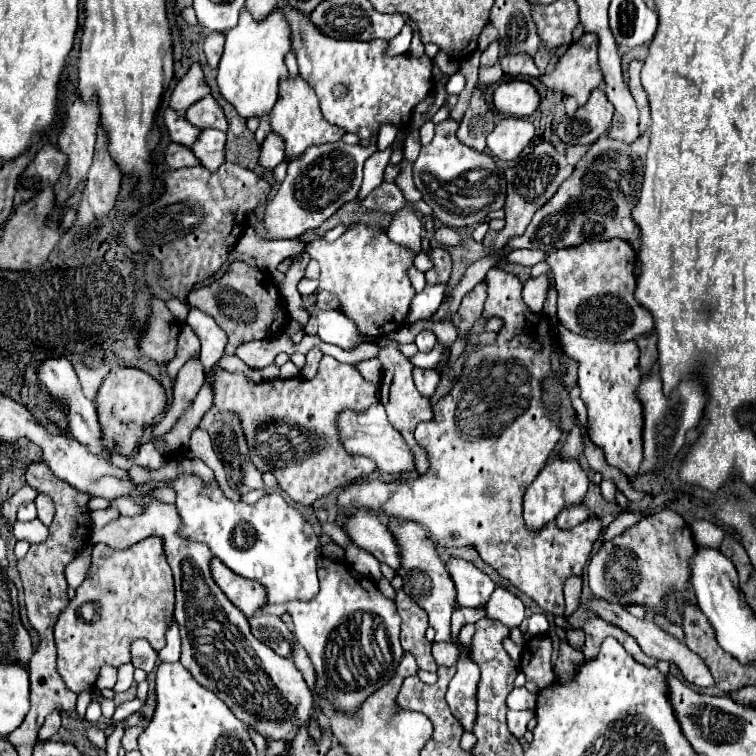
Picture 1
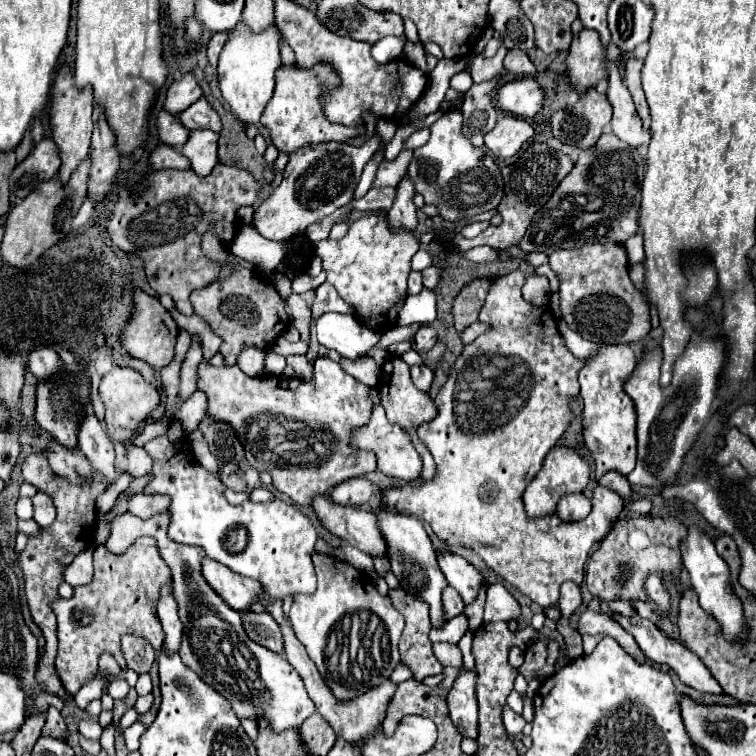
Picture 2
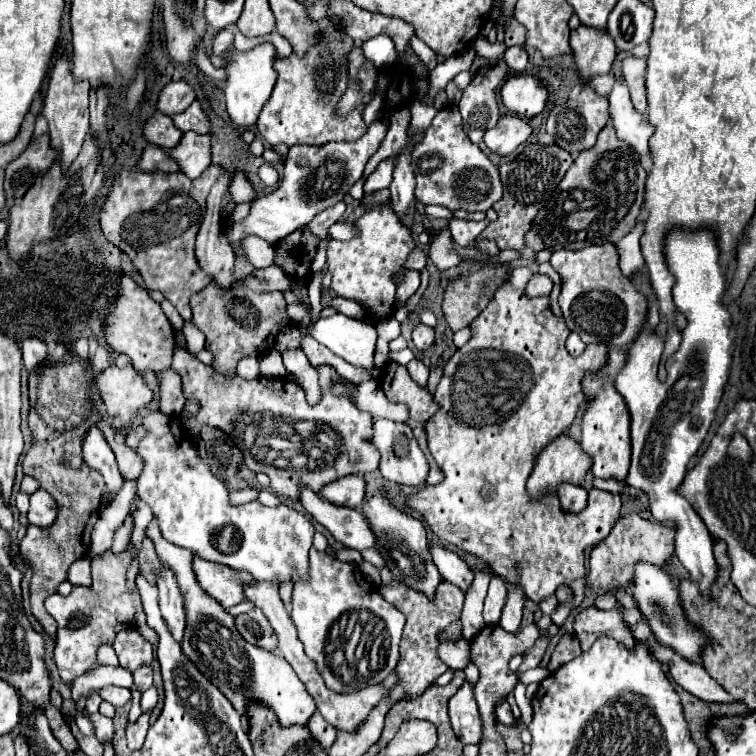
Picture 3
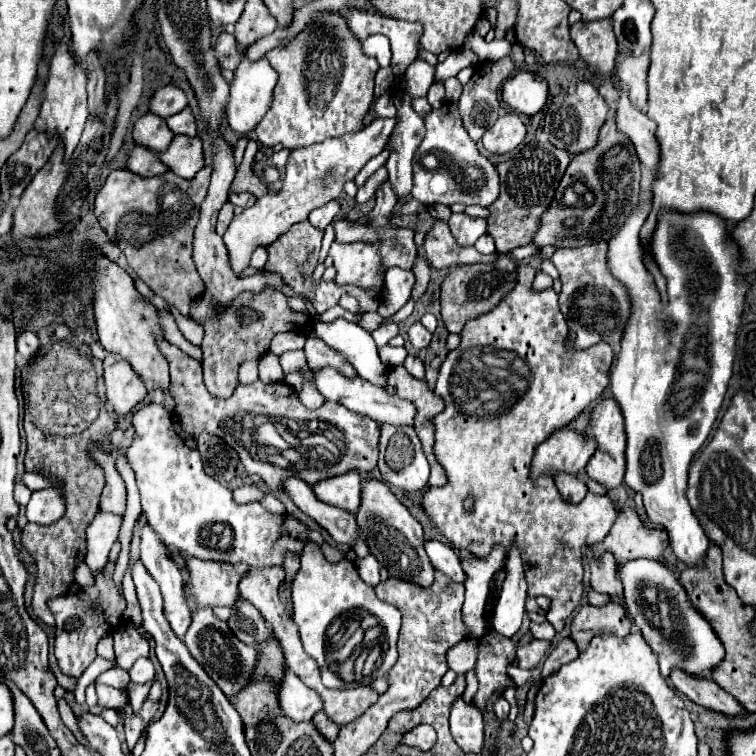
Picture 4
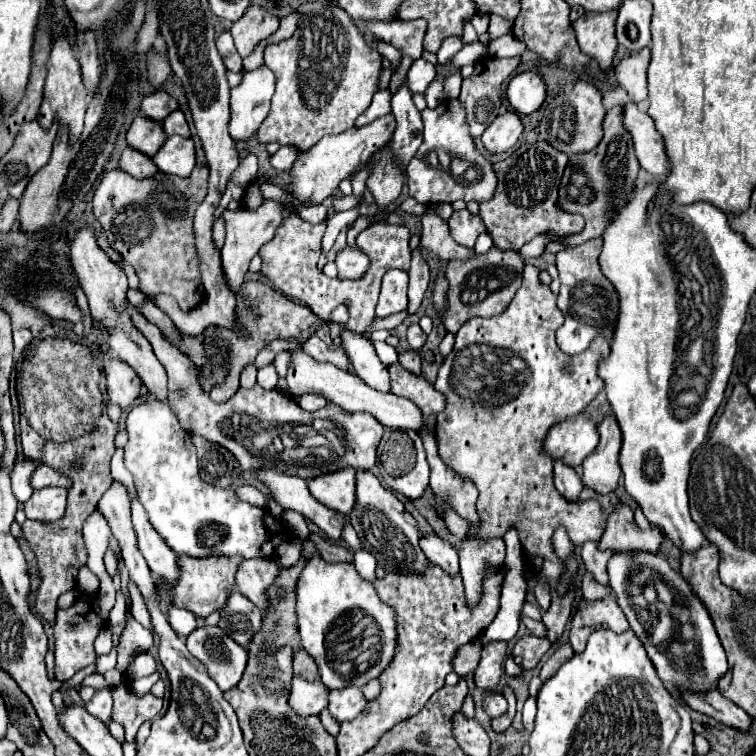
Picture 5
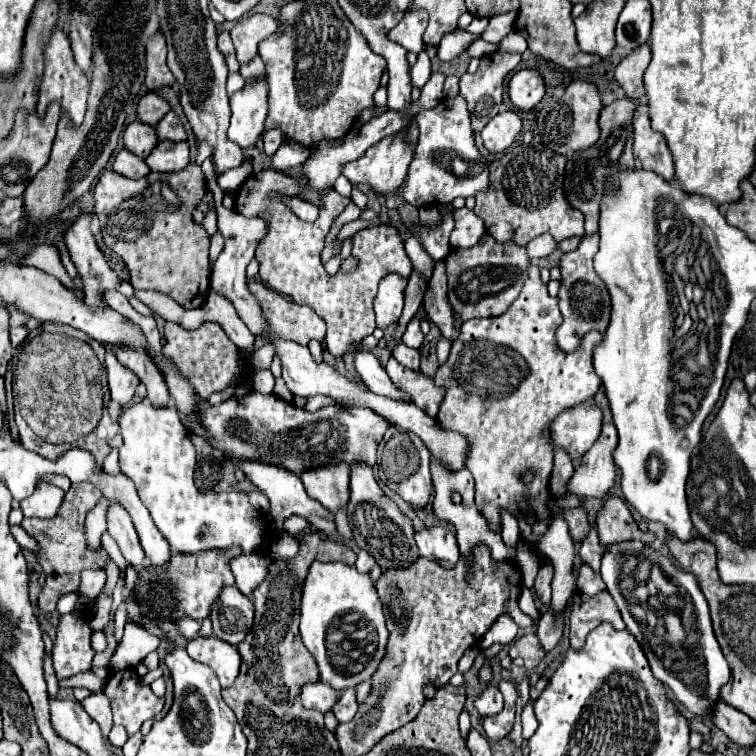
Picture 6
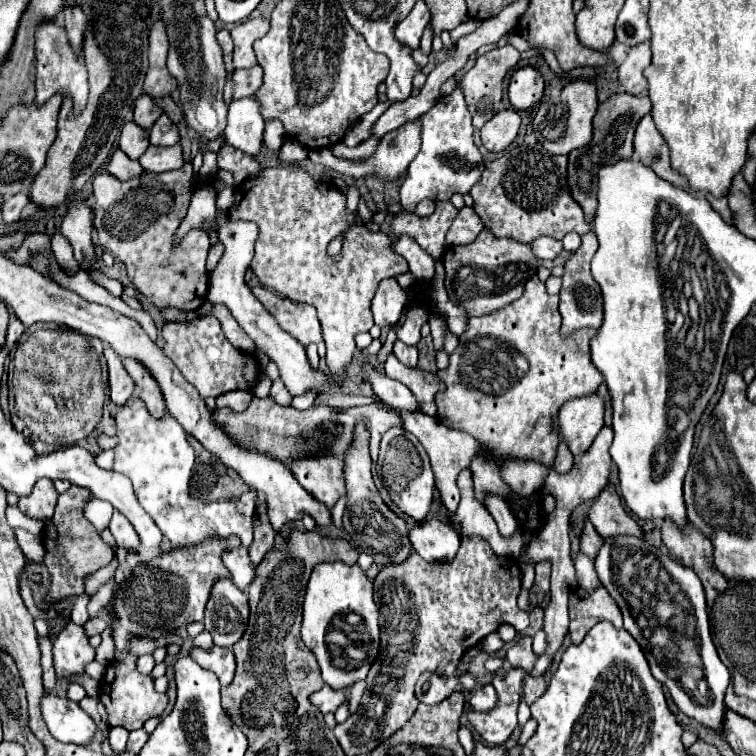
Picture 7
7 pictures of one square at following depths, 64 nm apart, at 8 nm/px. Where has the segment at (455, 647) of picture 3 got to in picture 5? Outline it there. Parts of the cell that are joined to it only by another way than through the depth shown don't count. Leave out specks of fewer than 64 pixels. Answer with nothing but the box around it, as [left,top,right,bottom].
[454,640,482,676]

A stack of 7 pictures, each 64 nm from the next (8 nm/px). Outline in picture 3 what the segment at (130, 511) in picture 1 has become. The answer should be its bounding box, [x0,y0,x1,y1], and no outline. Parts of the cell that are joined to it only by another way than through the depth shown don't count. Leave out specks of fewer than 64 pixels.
[131,497,153,550]

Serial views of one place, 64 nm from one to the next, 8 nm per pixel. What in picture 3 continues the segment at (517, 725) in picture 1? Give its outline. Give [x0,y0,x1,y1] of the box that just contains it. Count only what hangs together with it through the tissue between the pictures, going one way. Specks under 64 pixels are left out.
[496,702,516,726]

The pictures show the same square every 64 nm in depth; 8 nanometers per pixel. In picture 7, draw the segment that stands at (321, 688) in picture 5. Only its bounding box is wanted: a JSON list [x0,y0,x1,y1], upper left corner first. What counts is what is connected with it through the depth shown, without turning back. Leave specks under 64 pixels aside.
[312,686,348,714]

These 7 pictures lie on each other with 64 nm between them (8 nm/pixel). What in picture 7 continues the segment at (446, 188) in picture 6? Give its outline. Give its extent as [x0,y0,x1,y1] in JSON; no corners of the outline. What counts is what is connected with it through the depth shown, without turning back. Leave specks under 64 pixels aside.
[400,86,484,212]

